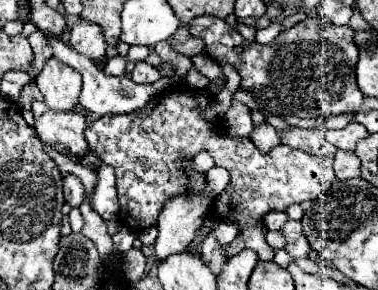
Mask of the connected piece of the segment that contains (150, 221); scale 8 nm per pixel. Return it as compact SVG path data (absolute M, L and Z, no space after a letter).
M181 84L155 96L155 100L139 112L107 114L95 120L87 126L85 138L91 152L115 170L119 222L131 230L157 226L166 200L174 194L181 194L187 186L187 176L181 168L183 158L195 158L201 150L207 150L213 156L215 166L223 166L229 172L229 184L213 200L211 214L215 218L229 220L239 228L239 234L227 246L225 256L229 258L249 248L259 256L259 260L271 262L275 250L265 242L263 216L271 210L287 210L291 204L303 204L319 198L335 180L333 164L321 156L283 144L263 154L249 138L229 136L219 122L207 122L201 118L209 104L211 100L207 90L187 88Z

